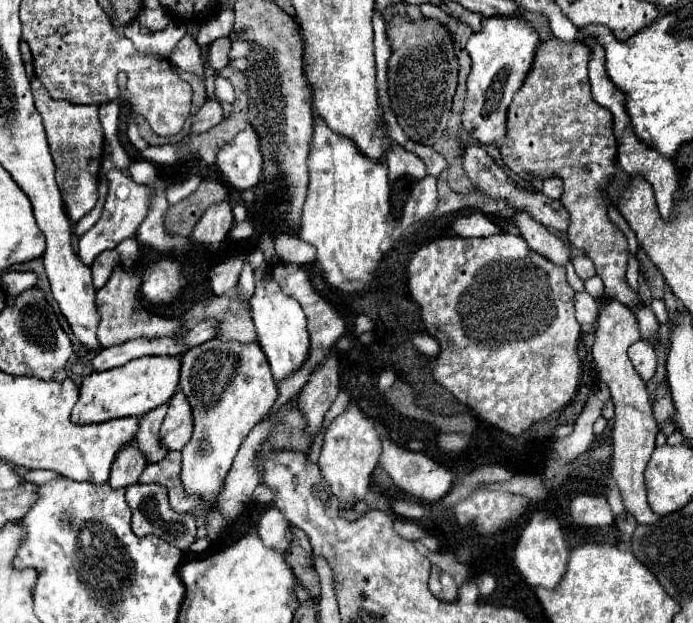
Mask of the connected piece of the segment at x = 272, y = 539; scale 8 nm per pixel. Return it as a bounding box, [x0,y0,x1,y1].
[257,505,291,551]

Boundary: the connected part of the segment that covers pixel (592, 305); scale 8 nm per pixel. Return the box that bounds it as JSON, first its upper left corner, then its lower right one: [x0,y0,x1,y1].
[575,293,597,323]

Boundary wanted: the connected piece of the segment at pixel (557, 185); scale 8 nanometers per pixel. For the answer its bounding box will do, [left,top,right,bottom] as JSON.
[541,177,563,199]

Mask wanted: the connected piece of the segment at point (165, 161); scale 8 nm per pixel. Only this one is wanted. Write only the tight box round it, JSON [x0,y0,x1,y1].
[141,145,177,165]

